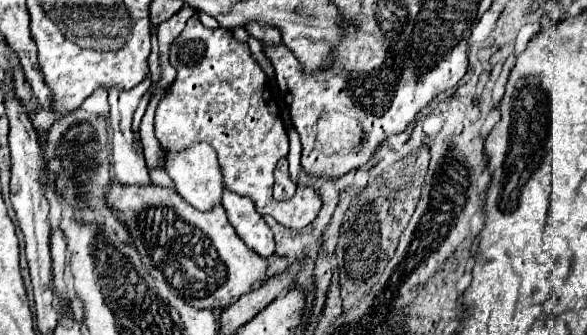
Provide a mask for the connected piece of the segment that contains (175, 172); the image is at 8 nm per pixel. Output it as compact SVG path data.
M194 143L180 153L166 153L164 169L174 179L180 197L184 197L184 201L188 201L192 207L200 211L208 211L212 209L212 205L220 205L220 193L224 193L226 185L224 185L224 175L216 151L210 145Z

